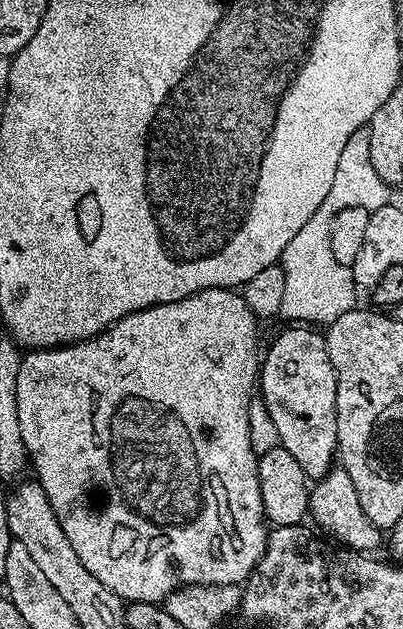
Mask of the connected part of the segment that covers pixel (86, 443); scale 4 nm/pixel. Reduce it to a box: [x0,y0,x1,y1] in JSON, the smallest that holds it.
[16,288,268,604]

